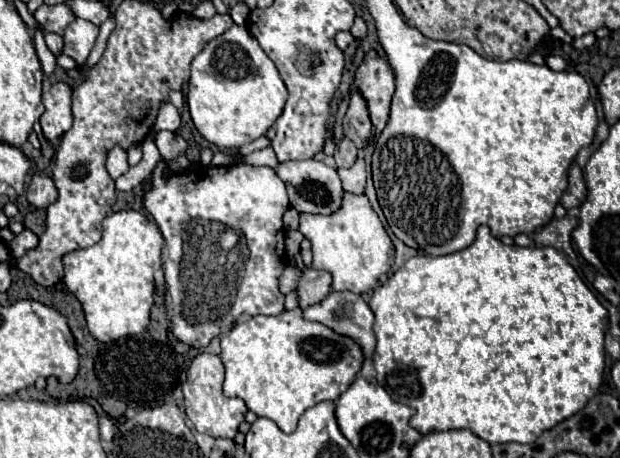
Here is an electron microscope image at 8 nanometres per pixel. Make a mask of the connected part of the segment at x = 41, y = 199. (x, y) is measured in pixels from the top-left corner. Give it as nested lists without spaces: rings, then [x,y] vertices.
[[[35,174],[29,188],[27,188],[27,200],[35,208],[47,208],[57,200],[57,188],[53,184],[53,178],[47,174]]]

